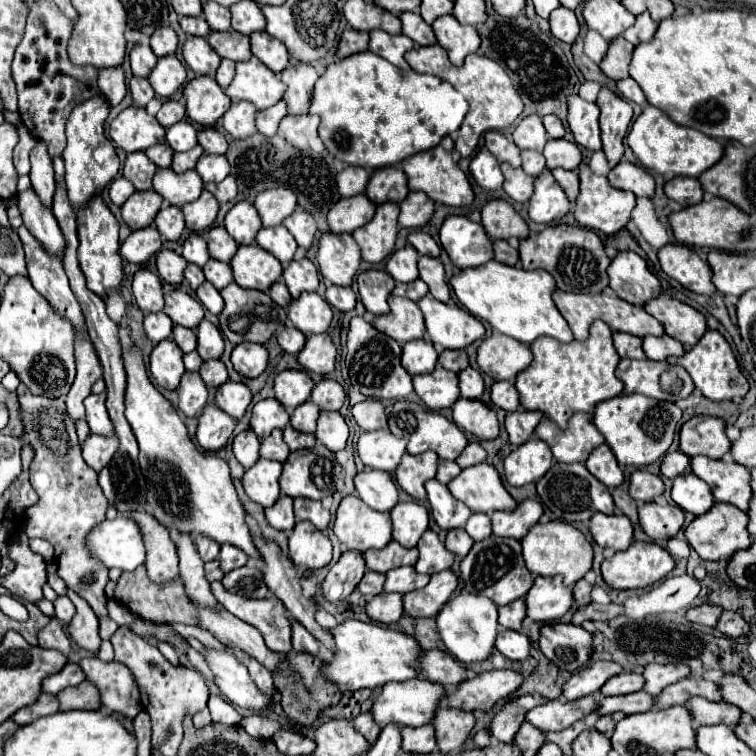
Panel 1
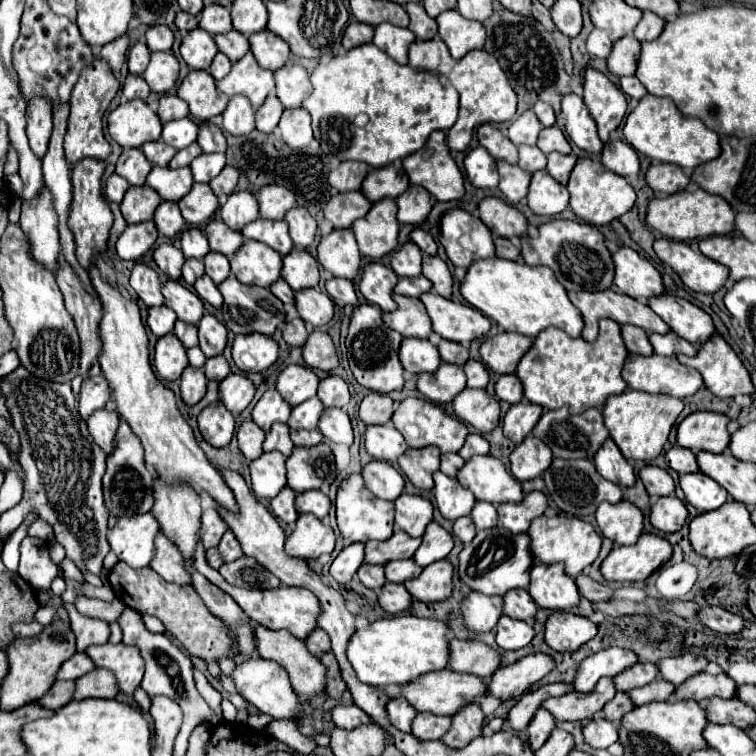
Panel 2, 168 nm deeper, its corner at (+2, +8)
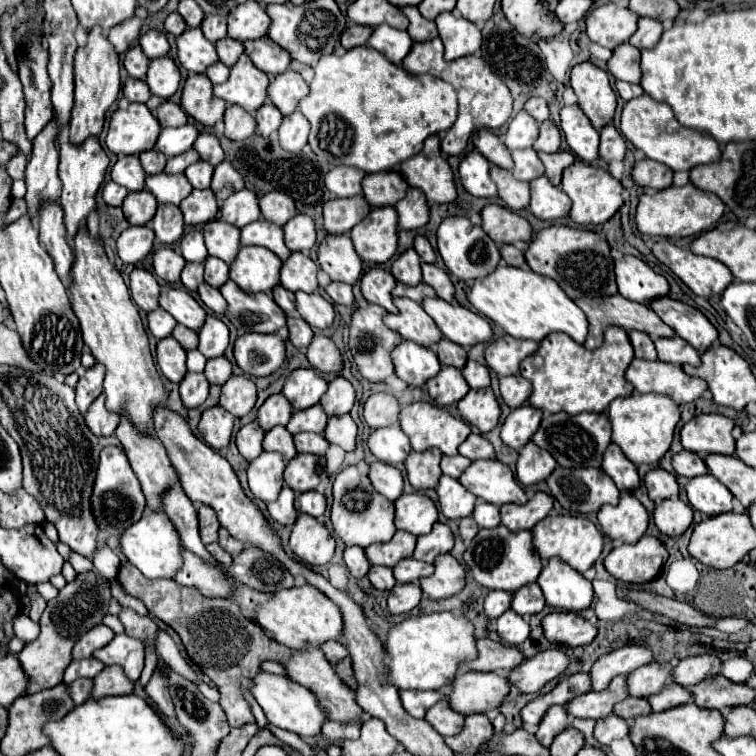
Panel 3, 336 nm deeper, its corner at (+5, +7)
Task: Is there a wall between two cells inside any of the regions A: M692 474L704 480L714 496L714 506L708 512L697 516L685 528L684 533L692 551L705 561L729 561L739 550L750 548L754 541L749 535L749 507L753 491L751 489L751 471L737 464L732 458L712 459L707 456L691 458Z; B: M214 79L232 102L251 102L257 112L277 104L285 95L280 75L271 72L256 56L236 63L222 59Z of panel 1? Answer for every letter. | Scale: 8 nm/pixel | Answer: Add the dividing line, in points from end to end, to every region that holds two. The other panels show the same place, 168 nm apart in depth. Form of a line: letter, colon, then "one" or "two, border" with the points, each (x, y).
A: two, border (715, 502), (732, 503), (747, 513)
B: two, border (236, 63), (232, 80), (224, 88), (224, 91)

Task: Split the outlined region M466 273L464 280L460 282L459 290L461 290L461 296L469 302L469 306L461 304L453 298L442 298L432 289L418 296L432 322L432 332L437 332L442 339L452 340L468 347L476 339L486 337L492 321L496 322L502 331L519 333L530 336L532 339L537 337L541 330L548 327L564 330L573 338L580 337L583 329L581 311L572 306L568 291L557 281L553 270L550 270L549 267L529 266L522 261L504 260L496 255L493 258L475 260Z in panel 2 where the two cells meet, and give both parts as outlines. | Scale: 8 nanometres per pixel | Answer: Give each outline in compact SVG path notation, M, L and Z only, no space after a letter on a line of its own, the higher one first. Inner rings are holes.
M496 255L493 258L475 260L466 273L464 280L460 282L461 296L491 322L496 322L502 331L519 333L534 339L541 330L555 327L564 330L573 338L580 337L583 329L581 311L572 306L568 291L557 281L553 270L549 267L529 266L522 261L504 260Z
M432 289L418 298L432 322L432 332L437 332L442 339L468 347L490 331L490 319L471 305L461 304L453 298L442 298Z

